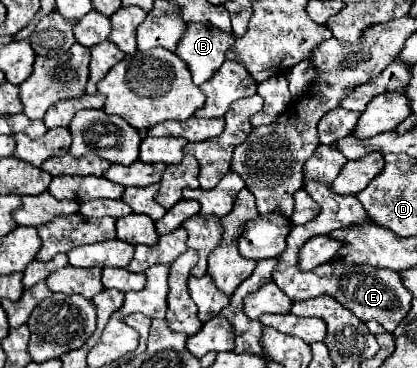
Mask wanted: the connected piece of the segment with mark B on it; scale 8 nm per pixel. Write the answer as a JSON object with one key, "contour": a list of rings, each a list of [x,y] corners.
{"contour":[[[189,22],[175,54],[191,70],[193,84],[201,86],[223,64],[225,52],[233,42],[235,36],[221,32],[213,24]]]}

